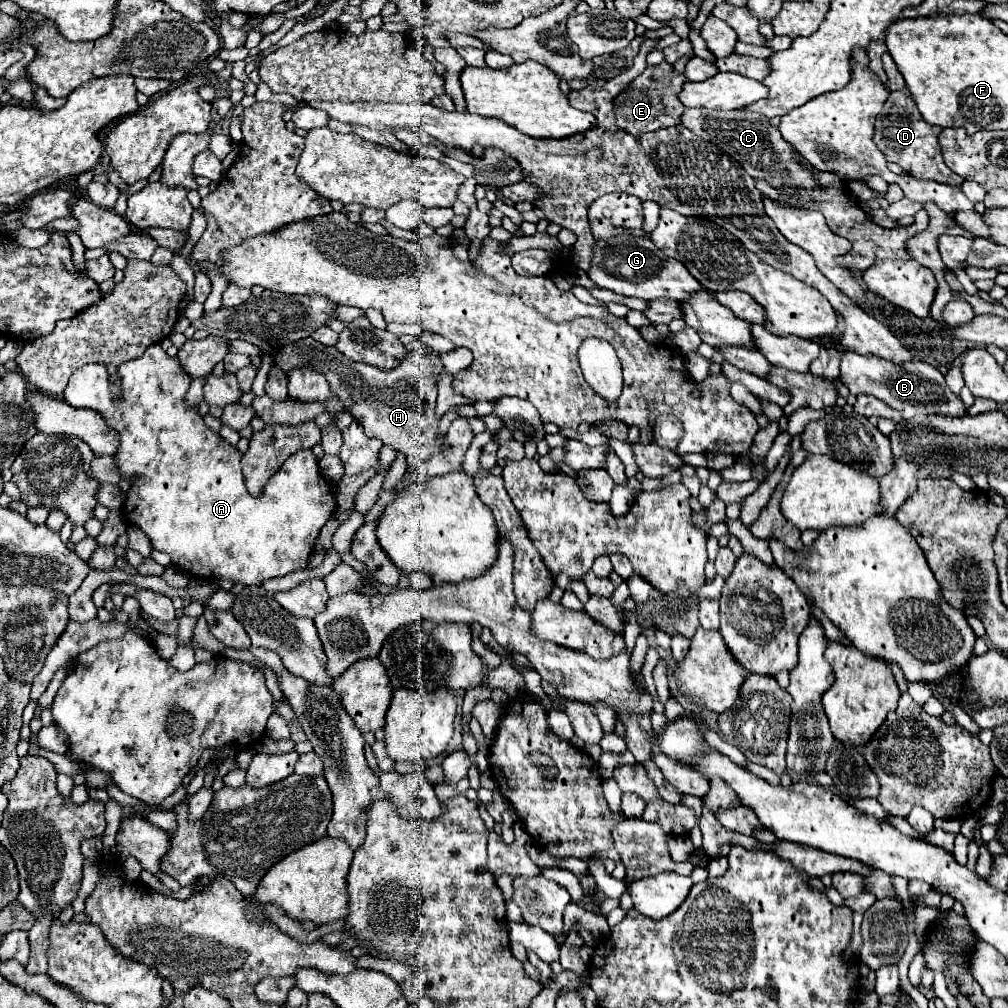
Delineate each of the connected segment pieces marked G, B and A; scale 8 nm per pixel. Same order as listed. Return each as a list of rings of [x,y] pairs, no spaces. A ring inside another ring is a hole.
[[[614,236],[608,240],[596,240],[592,246],[588,276],[600,288],[642,300],[686,300],[692,292],[702,288],[696,278],[690,276],[684,264],[670,256],[658,258],[658,248],[646,236]]]
[[[846,350],[840,360],[840,376],[842,376],[844,386],[848,386],[850,394],[854,394],[854,396],[872,394],[878,400],[882,400],[884,404],[888,404],[890,408],[898,410],[904,416],[904,420],[910,420],[918,414],[946,414],[946,416],[964,416],[966,414],[962,400],[952,394],[944,376],[940,374],[940,370],[936,370],[934,366],[920,362],[920,360],[896,364],[892,360],[886,360],[886,358],[880,358],[874,354],[860,356],[856,352]]]
[[[154,344],[154,346],[148,346],[146,352],[140,356],[140,358],[134,358],[134,360],[128,360],[128,362],[122,362],[118,366],[118,374],[122,376],[122,390],[124,390],[124,402],[122,402],[122,408],[116,408],[114,400],[112,400],[112,392],[110,392],[110,380],[108,380],[108,370],[104,368],[104,364],[88,364],[80,370],[76,370],[68,382],[68,388],[64,390],[64,400],[70,404],[70,406],[76,406],[76,408],[88,408],[88,410],[96,410],[100,412],[100,416],[104,416],[106,424],[116,430],[120,434],[120,446],[114,454],[114,462],[116,462],[116,468],[120,472],[120,476],[124,480],[130,480],[130,478],[136,478],[128,490],[128,498],[124,502],[124,514],[128,518],[130,524],[138,526],[152,542],[152,546],[156,550],[162,550],[166,554],[170,554],[172,558],[172,564],[180,566],[182,570],[186,570],[188,574],[196,576],[196,578],[206,578],[206,580],[212,580],[212,578],[230,578],[234,582],[242,582],[246,586],[250,584],[262,584],[264,580],[268,578],[280,578],[280,576],[286,576],[290,572],[296,572],[296,570],[304,570],[308,566],[308,556],[314,548],[314,540],[318,538],[318,532],[320,528],[328,522],[328,518],[332,516],[334,508],[336,508],[336,498],[334,498],[334,492],[332,492],[332,486],[328,484],[328,480],[320,474],[320,468],[318,468],[318,460],[314,458],[312,450],[300,450],[296,454],[292,454],[276,474],[272,474],[272,478],[268,480],[268,484],[262,488],[262,492],[258,496],[252,496],[244,484],[244,476],[242,476],[242,468],[240,468],[240,452],[236,446],[224,442],[216,432],[212,432],[208,428],[208,436],[206,436],[206,424],[202,420],[202,416],[198,414],[198,408],[192,408],[186,404],[186,392],[190,388],[190,382],[192,378],[184,372],[180,360],[174,356],[168,356],[160,344]]]

